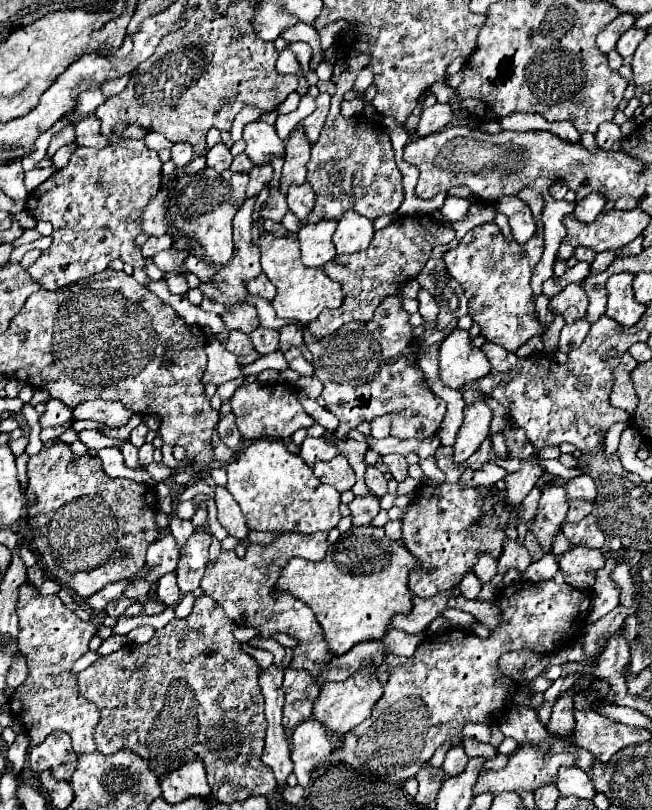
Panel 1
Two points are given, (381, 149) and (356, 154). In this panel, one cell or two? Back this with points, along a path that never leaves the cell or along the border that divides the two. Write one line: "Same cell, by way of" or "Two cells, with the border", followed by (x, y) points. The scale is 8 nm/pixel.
Same cell, by way of (369, 154)

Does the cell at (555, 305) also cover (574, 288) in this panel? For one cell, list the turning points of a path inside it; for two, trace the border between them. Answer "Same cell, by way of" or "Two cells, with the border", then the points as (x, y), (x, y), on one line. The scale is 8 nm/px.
Same cell, by way of (564, 296)

